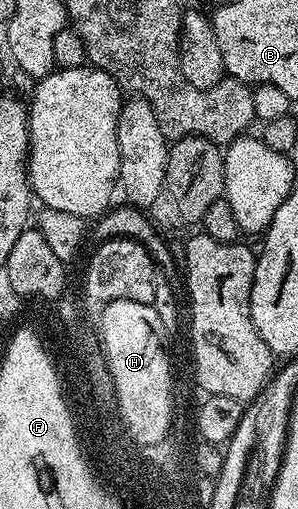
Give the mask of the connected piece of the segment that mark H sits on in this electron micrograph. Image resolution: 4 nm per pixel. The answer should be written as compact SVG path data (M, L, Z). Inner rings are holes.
M116 300L107 305L100 319L102 325L102 348L105 355L107 368L111 372L114 381L114 396L120 422L128 426L127 433L136 436L141 441L162 438L162 433L167 428L166 399L166 358L160 357L160 332L158 331L158 319L150 315L150 304L133 302L132 300Z

